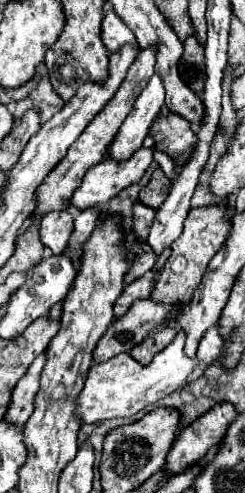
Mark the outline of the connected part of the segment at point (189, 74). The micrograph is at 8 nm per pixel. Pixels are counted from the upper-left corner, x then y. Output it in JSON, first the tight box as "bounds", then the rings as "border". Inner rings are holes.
{"bounds":[179,36,205,92],"border":[[[191,36],[183,42],[183,58],[179,60],[179,74],[183,74],[183,80],[195,92],[201,92],[205,84],[203,66],[205,66],[203,46],[197,42],[195,36]]]}

